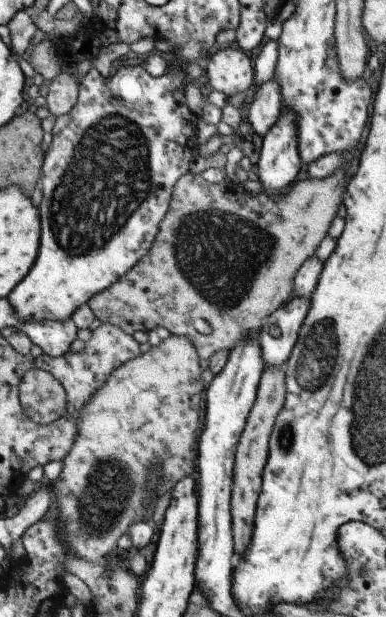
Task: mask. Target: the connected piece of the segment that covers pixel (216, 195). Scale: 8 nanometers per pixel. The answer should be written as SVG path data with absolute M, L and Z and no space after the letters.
M352 152L338 153L338 155L344 155L346 158L343 159L341 166L338 166L333 172L331 171L326 177L298 180L284 192L278 192L275 196L269 196L262 190L257 195L250 195L246 190L243 190L238 181L234 182L228 177L218 183L209 183L199 173L184 173L184 175L181 175L176 180L172 188L167 212L158 224L154 241L149 247L148 253L144 254L144 257L141 257L110 287L92 296L86 303L89 310L101 324L113 325L128 335L132 335L134 331L138 331L138 323L140 323L144 332L160 326L167 330L168 334L187 337L197 351L199 359L208 359L216 351L229 351L232 345L239 343L246 336L258 333L262 321L292 297L293 279L296 270L303 264L304 260L307 260L308 257L315 253L318 244L327 235L329 225L336 217L336 211L338 211L338 207L340 207L340 203L343 201L345 185L348 183L348 179L350 179L350 177L346 177L346 169L348 169L349 161L352 159L351 154Z

